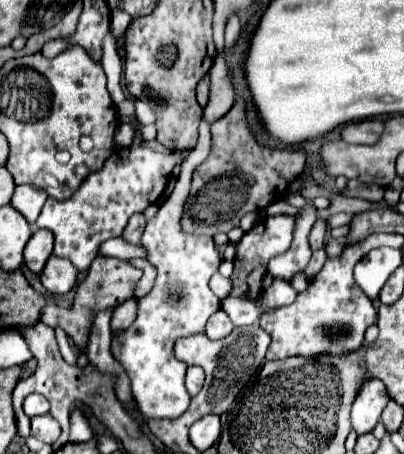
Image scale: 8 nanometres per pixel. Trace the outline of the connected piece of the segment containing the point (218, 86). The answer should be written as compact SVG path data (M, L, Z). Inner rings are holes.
M217 56L209 76L211 76L211 92L209 92L209 102L205 106L205 118L209 122L215 122L217 118L225 116L235 102L233 72L225 64L225 60Z

